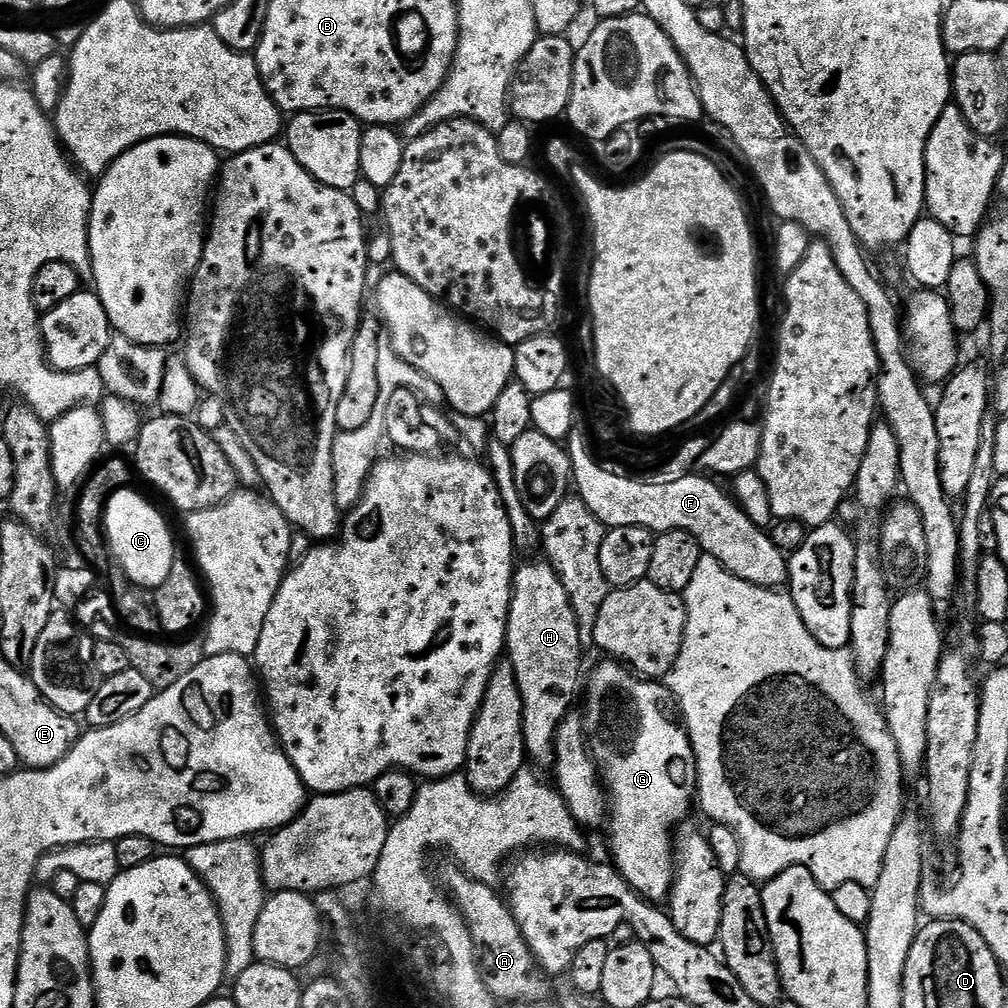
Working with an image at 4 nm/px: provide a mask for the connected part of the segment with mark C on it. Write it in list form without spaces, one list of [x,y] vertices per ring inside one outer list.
[[[121,490],[108,499],[102,513],[102,532],[107,547],[109,544],[116,555],[115,563],[119,568],[136,584],[155,590],[166,582],[178,548],[163,514],[146,497],[132,491]]]

